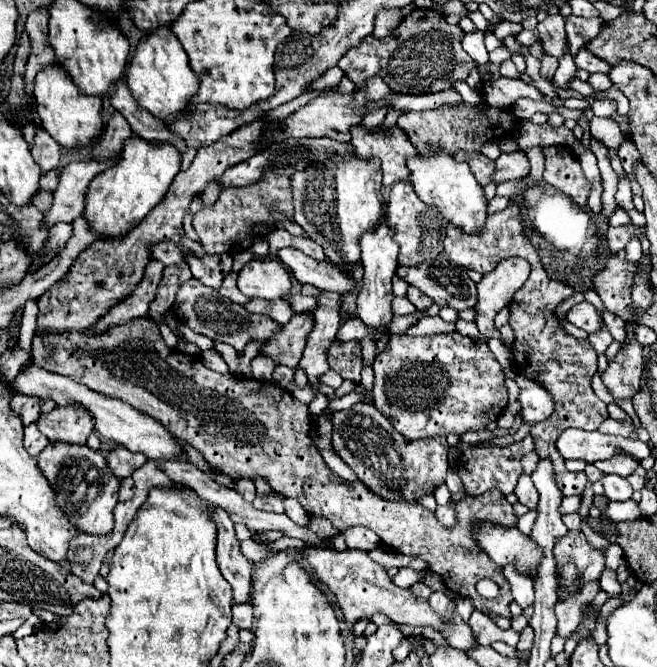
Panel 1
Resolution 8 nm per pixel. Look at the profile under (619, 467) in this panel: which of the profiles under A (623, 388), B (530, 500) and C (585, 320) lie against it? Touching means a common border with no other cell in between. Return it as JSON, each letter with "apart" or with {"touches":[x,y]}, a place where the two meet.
{"A":"apart","B":"apart","C":"apart"}

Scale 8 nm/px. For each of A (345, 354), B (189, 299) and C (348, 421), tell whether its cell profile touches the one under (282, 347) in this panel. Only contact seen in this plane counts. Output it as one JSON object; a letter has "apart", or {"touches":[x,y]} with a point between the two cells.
{"A":"apart","B":{"touches":[271,339]},"C":"apart"}

